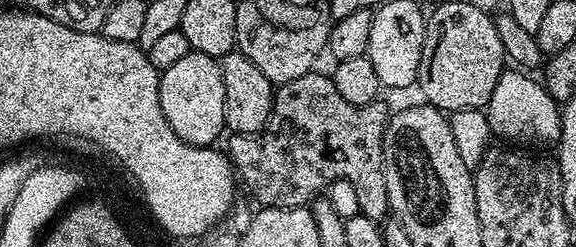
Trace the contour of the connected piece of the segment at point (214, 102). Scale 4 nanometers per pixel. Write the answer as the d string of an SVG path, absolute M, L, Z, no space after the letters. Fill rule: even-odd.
M189 49L182 60L170 64L160 74L158 100L162 104L162 116L170 128L186 144L212 146L215 138L226 130L224 105L226 104L226 84L222 80L222 68L219 61L202 52Z

